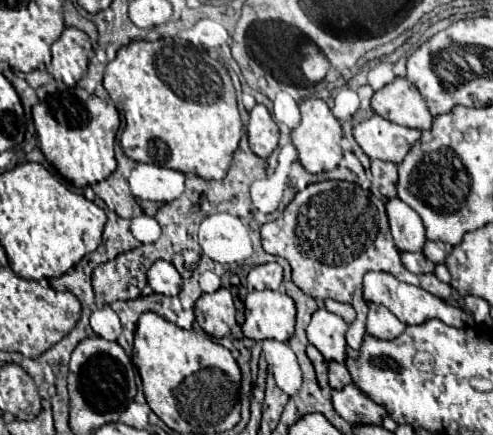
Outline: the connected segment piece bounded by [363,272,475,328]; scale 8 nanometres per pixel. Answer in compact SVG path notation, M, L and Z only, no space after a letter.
M367 272L365 276L365 284L363 284L363 298L367 304L383 304L385 308L389 308L403 324L423 324L425 320L431 320L431 318L437 318L449 326L455 326L455 328L463 328L463 326L473 326L473 318L467 316L463 310L455 308L455 306L449 306L447 302L439 300L437 296L425 292L423 288L417 288L417 286L411 286L411 284L405 284L401 280L397 280L395 276L387 274L387 272Z

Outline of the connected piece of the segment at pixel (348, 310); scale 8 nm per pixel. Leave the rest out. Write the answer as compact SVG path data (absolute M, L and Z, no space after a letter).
M327 300L327 302L325 302L325 308L327 308L329 312L333 312L333 314L341 316L349 325L356 318L356 312L351 305L337 302L337 300Z

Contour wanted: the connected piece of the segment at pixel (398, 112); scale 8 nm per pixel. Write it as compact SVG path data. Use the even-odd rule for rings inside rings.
M395 78L377 90L371 98L371 108L385 120L417 130L427 130L433 122L423 96L407 78Z

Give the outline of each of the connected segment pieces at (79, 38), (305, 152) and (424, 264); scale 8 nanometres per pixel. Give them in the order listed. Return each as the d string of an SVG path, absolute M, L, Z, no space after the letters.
M65 28L61 38L52 45L51 54L51 76L63 80L67 86L75 86L87 72L87 62L93 50L85 32L79 28Z
M309 98L301 102L301 124L291 132L291 140L299 152L299 162L309 174L319 174L337 168L337 164L341 162L341 136L341 124L323 100Z
M403 252L401 254L401 260L405 264L405 268L413 274L427 274L427 272L433 272L435 270L435 264L431 260L427 260L421 252Z

